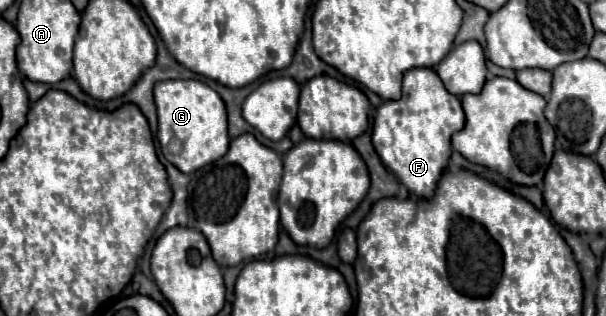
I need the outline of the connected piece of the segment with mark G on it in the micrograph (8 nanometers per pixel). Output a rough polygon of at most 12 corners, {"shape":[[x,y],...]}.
{"shape":[[202,80],[154,86],[162,154],[190,174],[228,150],[226,106]]}

